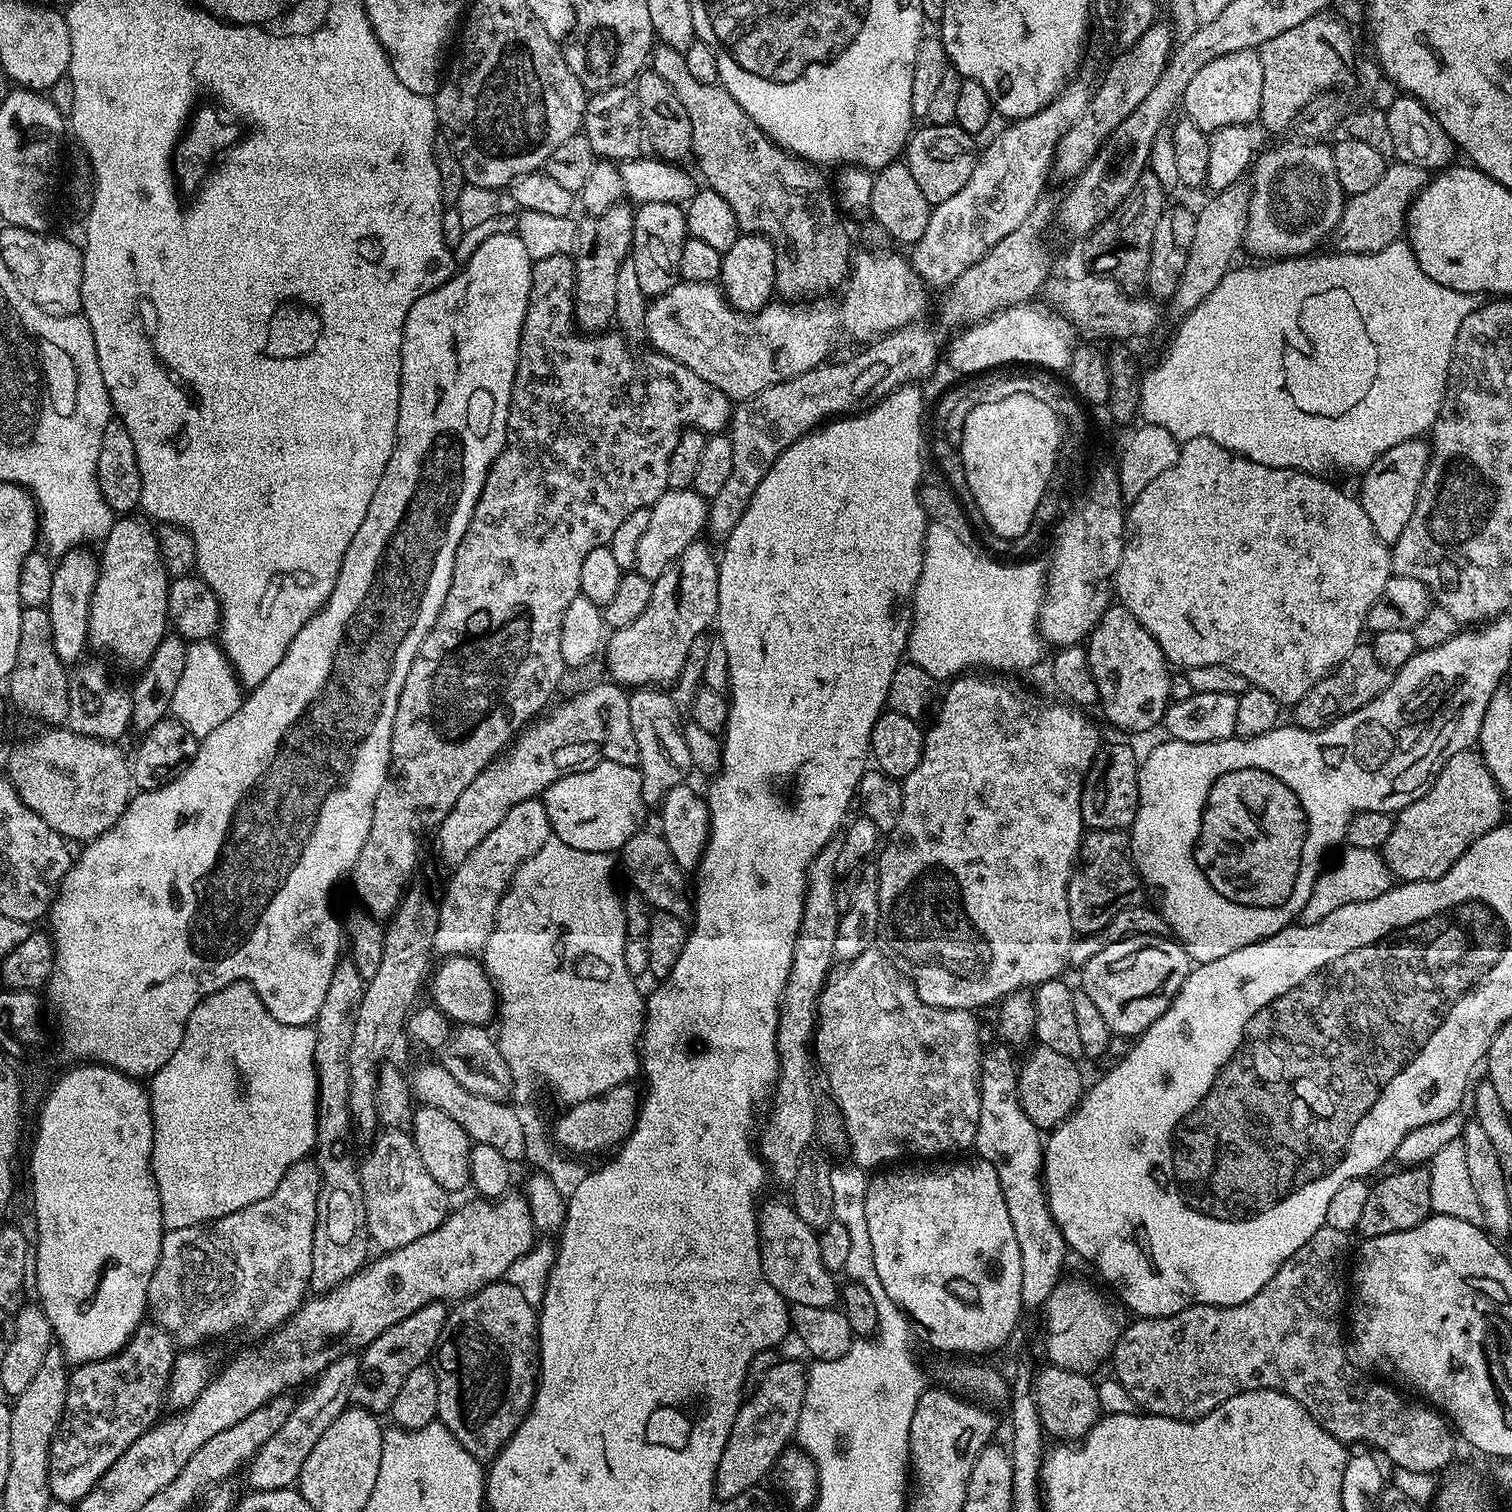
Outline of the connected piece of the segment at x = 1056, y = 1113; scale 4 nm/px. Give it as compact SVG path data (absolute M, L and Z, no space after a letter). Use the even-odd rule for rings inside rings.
M1037 1043L1033 1048L1033 1052L1021 1064L1019 1061L1016 1073L1016 1099L1020 1101L1026 1118L1030 1118L1030 1122L1034 1122L1036 1128L1051 1130L1059 1126L1067 1116L1072 1115L1075 1108L1080 1107L1080 1101L1083 1100L1086 1091L1086 1083L1084 1084L1084 1076L1079 1068L1081 1065L1077 1061L1057 1054L1055 1050L1050 1050L1050 1046Z

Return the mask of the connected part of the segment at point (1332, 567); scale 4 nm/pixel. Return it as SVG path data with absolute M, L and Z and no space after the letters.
M1199 436L1198 438L1190 438L1183 441L1178 454L1178 462L1174 462L1174 466L1170 466L1170 470L1162 470L1162 474L1158 474L1158 478L1154 478L1154 482L1150 482L1150 486L1146 486L1146 490L1142 490L1142 494L1138 494L1138 498L1131 501L1130 507L1126 512L1126 535L1122 558L1118 562L1117 570L1114 573L1114 596L1115 599L1120 599L1117 601L1127 612L1134 614L1134 618L1138 618L1138 622L1142 622L1142 626L1154 638L1154 642L1158 642L1158 646L1169 665L1176 667L1177 664L1180 667L1177 669L1180 670L1187 670L1194 666L1214 666L1215 664L1226 666L1230 670L1234 670L1234 674L1242 674L1242 678L1246 678L1251 687L1258 690L1266 690L1266 694L1273 696L1282 706L1294 706L1315 684L1332 675L1340 667L1340 663L1362 643L1363 636L1360 635L1365 635L1370 606L1374 606L1374 602L1378 602L1378 598L1384 592L1386 582L1394 575L1392 554L1389 545L1383 544L1378 538L1378 534L1374 534L1374 526L1370 526L1370 518L1366 518L1366 510L1362 510L1359 499L1355 495L1347 496L1342 489L1335 488L1330 481L1324 479L1328 478L1321 478L1319 475L1310 472L1299 472L1293 468L1262 466L1258 462L1247 460L1245 456L1236 455L1229 448L1223 448L1221 444L1214 442L1210 438Z

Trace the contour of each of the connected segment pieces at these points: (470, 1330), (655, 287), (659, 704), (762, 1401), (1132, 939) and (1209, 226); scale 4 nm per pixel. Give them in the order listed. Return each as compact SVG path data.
M497 1282L488 1284L485 1288L478 1292L473 1292L466 1299L459 1301L449 1311L448 1321L444 1323L444 1329L440 1335L440 1340L436 1344L434 1353L434 1371L436 1381L438 1382L438 1410L436 1415L439 1423L446 1426L446 1430L450 1430L450 1434L454 1434L454 1438L458 1438L461 1446L469 1452L474 1459L481 1462L491 1462L495 1456L506 1446L506 1442L518 1430L518 1426L524 1421L528 1411L532 1409L532 1400L536 1397L536 1386L538 1383L538 1373L540 1371L540 1322L538 1319L537 1309L533 1304L526 1300L518 1287L509 1282Z
M650 202L635 209L632 217L632 250L630 259L638 274L638 286L649 298L660 296L680 280L682 246L688 239L688 223L684 220L685 209L670 202Z
M656 686L633 688L628 692L630 706L630 730L638 742L638 758L642 774L642 798L645 805L658 806L674 790L674 786L689 779L688 772L693 771L690 750L686 750L686 738L679 720L678 709L674 706L671 695Z
M781 1359L774 1370L766 1370L764 1377L755 1385L756 1393L753 1396L751 1393L741 1403L716 1471L715 1495L721 1501L757 1487L763 1481L760 1479L775 1469L777 1458L793 1443L807 1385L805 1365L796 1360Z
M1126 936L1122 940L1113 940L1105 943L1102 950L1098 950L1098 954L1094 954L1094 958L1090 958L1090 962L1086 962L1082 965L1082 972L1084 972L1084 984L1082 984L1082 990L1090 998L1090 1002L1094 1002L1094 1006L1098 1006L1098 1014L1102 1014L1102 1018L1106 1018L1106 1026L1109 1033L1115 1034L1116 1032L1120 1036L1129 1036L1129 1038L1135 1038L1141 1036L1147 1028L1158 1018L1162 1018L1162 1014L1166 1014L1166 1010L1172 1004L1172 1000L1180 991L1182 986L1186 982L1186 978L1191 974L1194 967L1193 961L1190 959L1187 950L1184 945L1177 942L1175 939L1168 936Z
M1243 183L1231 184L1229 188L1215 193L1212 201L1196 212L1194 242L1190 242L1190 254L1186 254L1186 267L1182 278L1178 278L1178 290L1174 290L1170 301L1176 318L1189 316L1203 302L1206 294L1222 282L1222 278L1233 267L1236 251L1244 243L1244 229L1248 227L1248 198L1250 192Z

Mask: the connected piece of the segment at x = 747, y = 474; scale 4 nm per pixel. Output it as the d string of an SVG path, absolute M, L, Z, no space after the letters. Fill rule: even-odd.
M925 322L908 324L905 328L899 328L897 332L890 332L887 336L881 336L875 342L861 347L857 356L849 360L840 360L837 364L825 362L816 368L806 370L806 374L798 374L786 382L778 382L758 394L754 394L748 400L739 401L733 407L730 421L730 439L734 450L734 463L730 470L730 478L718 494L711 497L708 506L707 535L712 535L717 542L728 539L728 535L734 530L734 526L742 518L754 490L758 490L758 482L766 478L766 470L774 466L774 462L789 448L798 438L802 438L807 432L820 427L829 418L835 418L851 413L869 402L883 400L895 388L909 382L920 382L923 376L928 376L936 368L936 359L942 356L942 340L940 336Z

